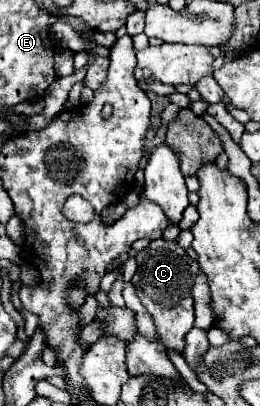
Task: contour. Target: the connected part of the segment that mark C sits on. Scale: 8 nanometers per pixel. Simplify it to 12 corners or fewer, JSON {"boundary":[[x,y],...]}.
{"boundary":[[177,241],[139,251],[131,283],[163,345],[181,353],[199,263]]}

